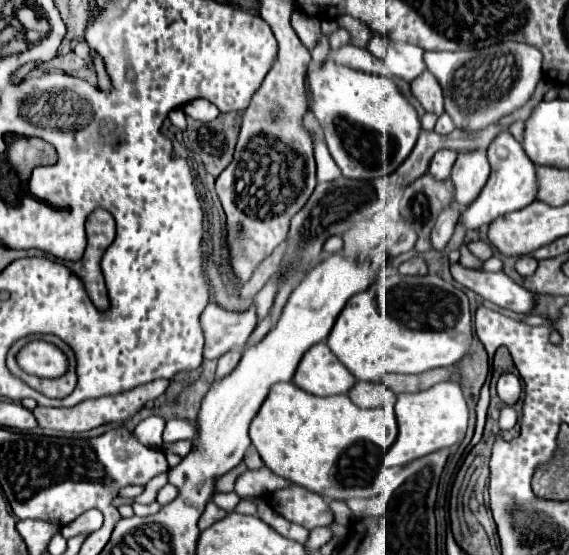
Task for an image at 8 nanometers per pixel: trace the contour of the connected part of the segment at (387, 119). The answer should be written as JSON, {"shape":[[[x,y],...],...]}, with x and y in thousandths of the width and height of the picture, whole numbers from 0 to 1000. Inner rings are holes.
{"shape":[[[573,108],[566,123],[541,130],[541,151],[548,166],[548,202],[569,234],[569,252],[576,259],[587,292],[598,299],[608,321],[657,324],[668,317],[682,317],[717,285],[738,241],[738,216],[731,209],[731,198],[703,169],[689,141],[629,130],[612,119],[598,119],[587,115],[583,108]]]}

